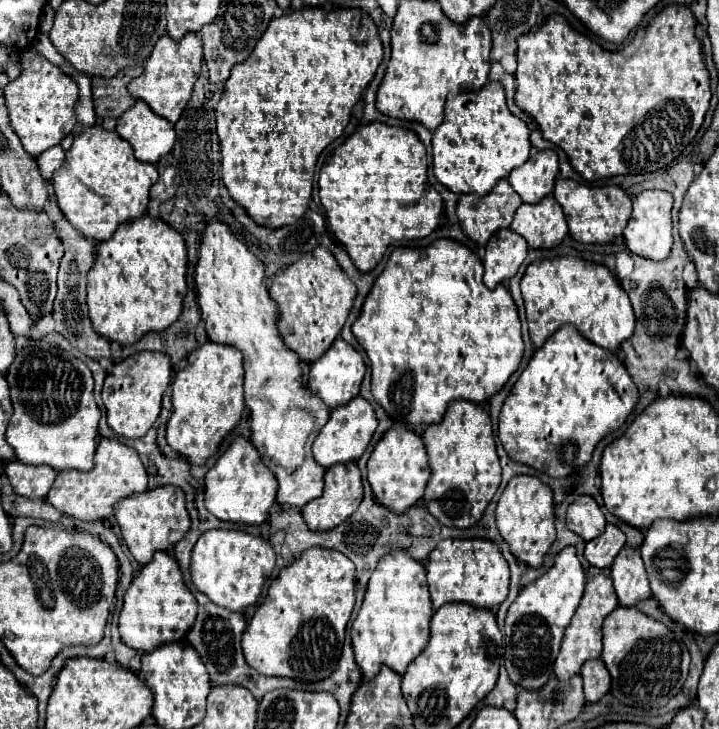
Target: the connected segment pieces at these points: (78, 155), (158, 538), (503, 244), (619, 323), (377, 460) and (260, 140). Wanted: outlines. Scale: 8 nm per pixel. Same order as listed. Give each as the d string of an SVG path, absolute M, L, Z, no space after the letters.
M94 125L74 137L72 147L66 151L64 165L52 177L60 211L78 233L94 241L110 239L110 235L116 231L120 223L124 223L126 219L144 215L146 205L150 201L148 191L156 181L158 181L156 165L138 163L138 159L134 159L134 149L130 147L130 143L126 143L116 131L104 131L100 125Z
M174 485L154 487L144 491L142 495L120 499L114 505L112 517L118 521L122 539L140 565L146 565L152 559L154 551L168 551L170 547L174 547L190 529L190 517L184 505L184 491Z
M510 229L496 231L486 245L484 255L484 283L494 289L498 283L508 281L516 275L518 267L526 259L528 243Z
M578 257L534 261L526 267L520 287L526 305L530 339L536 347L540 347L564 323L574 325L586 339L608 351L616 351L620 343L634 333L630 299L626 299L626 291L622 291L610 269L604 265L588 263Z
M392 427L384 433L384 437L376 443L368 459L368 481L374 491L378 503L392 511L406 511L414 503L418 503L424 495L424 487L430 477L428 457L422 439L406 429L406 427Z
M304 7L300 11L294 11L294 13L288 13L288 15L282 15L282 17L276 17L270 21L270 27L262 35L262 39L258 41L258 45L254 47L250 57L242 65L238 63L238 67L234 67L230 79L224 85L224 95L216 107L216 131L220 137L220 151L222 151L222 179L230 191L230 195L234 197L234 201L240 203L254 221L258 221L264 227L276 229L276 227L294 223L296 219L300 219L306 213L310 195L312 195L312 177L314 177L318 155L322 153L322 149L326 145L330 145L336 137L342 135L344 127L350 121L352 107L362 97L362 93L364 93L366 85L370 83L370 79L374 77L380 61L382 61L382 43L378 37L378 29L376 29L374 21L362 9L336 9L336 11L326 13L320 7Z

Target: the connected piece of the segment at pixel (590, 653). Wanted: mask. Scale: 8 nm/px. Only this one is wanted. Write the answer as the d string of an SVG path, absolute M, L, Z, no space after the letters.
M596 575L592 579L586 581L586 589L582 595L582 601L570 621L570 625L564 631L564 639L562 639L562 647L560 653L556 657L554 663L554 673L558 679L570 679L574 675L580 673L580 667L584 661L588 659L598 659L600 651L602 651L602 621L606 615L610 615L614 609L618 607L618 599L612 587L612 579L608 575Z

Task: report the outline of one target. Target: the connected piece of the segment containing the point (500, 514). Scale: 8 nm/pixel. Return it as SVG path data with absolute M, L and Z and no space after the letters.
M516 475L506 485L498 507L496 507L496 525L502 539L510 545L514 557L530 567L540 567L546 551L556 539L554 531L554 493L546 483L532 475Z

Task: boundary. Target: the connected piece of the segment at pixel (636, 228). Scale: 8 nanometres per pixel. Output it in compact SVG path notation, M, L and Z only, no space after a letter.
M650 189L636 195L632 203L632 217L624 229L628 249L648 259L666 259L672 247L672 195L662 189Z

